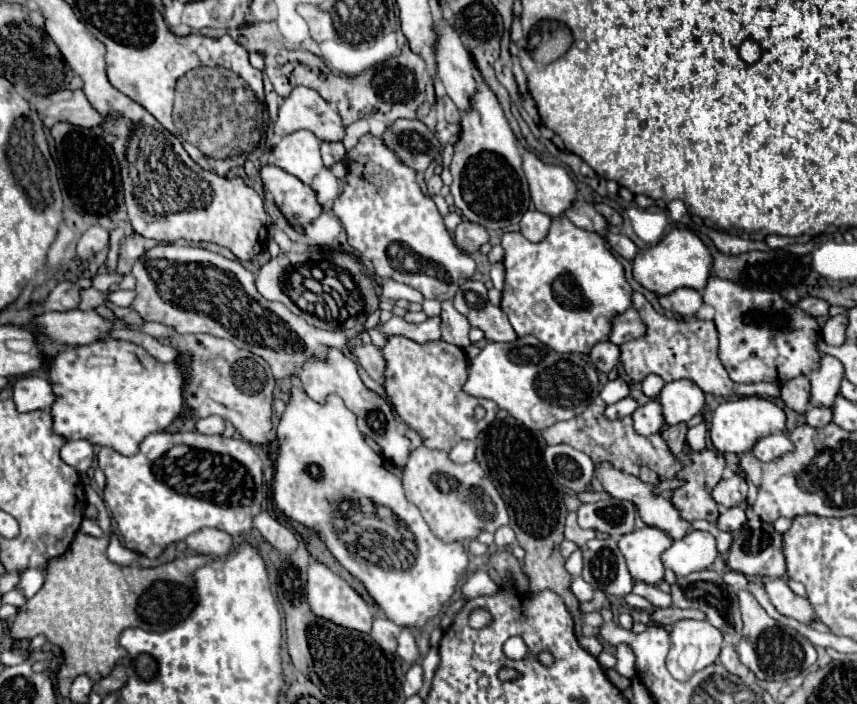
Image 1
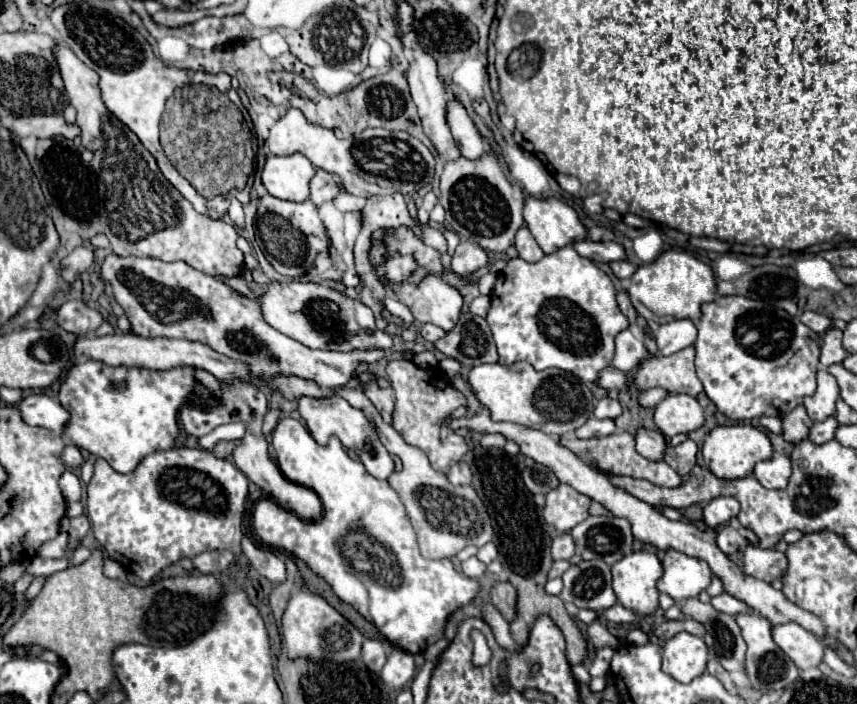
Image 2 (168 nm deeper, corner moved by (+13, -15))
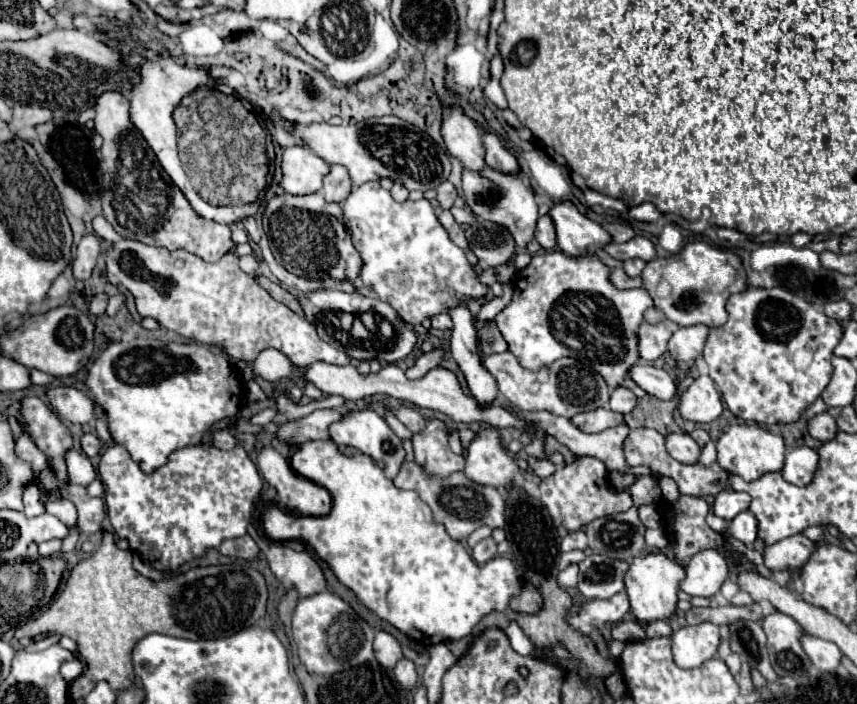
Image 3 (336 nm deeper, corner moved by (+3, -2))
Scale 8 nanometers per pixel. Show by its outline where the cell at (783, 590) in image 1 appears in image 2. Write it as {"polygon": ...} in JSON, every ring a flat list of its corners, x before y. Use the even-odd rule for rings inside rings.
{"polygon":[[795,622,775,624,773,640,801,670,817,666,823,660,823,642]]}

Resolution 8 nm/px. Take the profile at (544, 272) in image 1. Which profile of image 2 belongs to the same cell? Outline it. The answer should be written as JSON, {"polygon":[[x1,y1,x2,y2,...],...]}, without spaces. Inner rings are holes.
{"polygon":[[563,246,553,254,545,254,539,262,529,264,521,258,507,260,501,276,491,292,491,308,487,314,487,324,491,326,493,340,499,350,501,364,513,364,527,360,535,370,561,368,567,370,583,382,597,382,597,372,607,368,613,350,617,332,629,326,627,318,621,314,615,300,615,286,611,278,599,270,589,258,579,256,571,246]]}

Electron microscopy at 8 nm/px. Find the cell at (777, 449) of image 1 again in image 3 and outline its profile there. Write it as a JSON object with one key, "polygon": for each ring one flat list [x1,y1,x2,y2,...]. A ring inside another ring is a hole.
{"polygon":[[809,447,791,449,791,451,787,451,785,467,781,469,783,479,793,485,805,487,813,481,813,475,817,471,817,463,819,463,819,455,815,449,809,449]]}

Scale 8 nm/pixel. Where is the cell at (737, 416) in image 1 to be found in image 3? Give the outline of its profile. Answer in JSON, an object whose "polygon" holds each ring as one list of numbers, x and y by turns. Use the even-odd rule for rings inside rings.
{"polygon":[[733,425,717,441,717,463,721,469,743,477,745,481,755,481,765,473,781,471,785,463,785,443,781,435,775,435,759,425]]}

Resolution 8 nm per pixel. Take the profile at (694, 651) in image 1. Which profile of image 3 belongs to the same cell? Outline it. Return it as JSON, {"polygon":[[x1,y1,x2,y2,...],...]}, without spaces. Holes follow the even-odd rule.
{"polygon":[[713,623,687,625,673,635,673,659,681,669,693,669,713,659,719,647,719,627]]}

